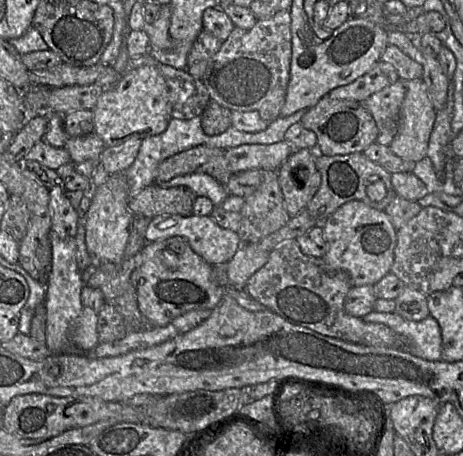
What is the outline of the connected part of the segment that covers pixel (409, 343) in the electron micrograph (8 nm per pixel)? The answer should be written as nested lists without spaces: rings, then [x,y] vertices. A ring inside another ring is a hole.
[[[373,310],[362,319],[384,324],[399,334],[405,340],[402,349],[410,354],[429,361],[441,360],[441,330],[437,320],[431,315],[421,321],[410,321],[395,312],[382,313]]]

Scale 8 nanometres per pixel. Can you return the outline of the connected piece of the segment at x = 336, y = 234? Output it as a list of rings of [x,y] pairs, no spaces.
[[[353,200],[340,206],[323,222],[319,222],[326,241],[325,263],[333,271],[348,275],[352,286],[375,285],[391,272],[397,229],[384,210]]]

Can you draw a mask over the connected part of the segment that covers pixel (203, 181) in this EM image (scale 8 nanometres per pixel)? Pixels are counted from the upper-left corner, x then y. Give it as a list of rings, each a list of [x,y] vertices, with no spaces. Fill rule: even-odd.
[[[191,173],[177,176],[160,185],[163,187],[186,186],[197,196],[209,198],[215,206],[221,206],[229,195],[225,186],[206,173]]]

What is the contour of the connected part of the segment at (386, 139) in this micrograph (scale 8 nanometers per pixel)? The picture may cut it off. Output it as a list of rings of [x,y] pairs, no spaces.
[[[399,79],[362,102],[376,122],[376,142],[385,146],[389,146],[398,130],[400,107],[405,97],[404,81]]]

